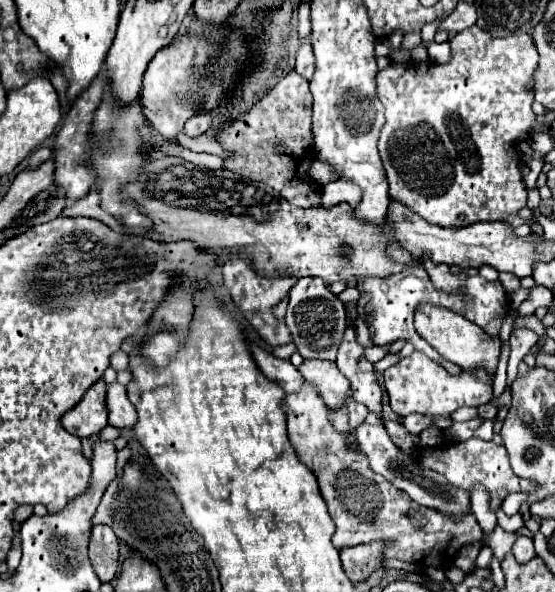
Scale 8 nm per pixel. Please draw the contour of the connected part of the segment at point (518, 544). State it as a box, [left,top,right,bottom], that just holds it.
[513,535,535,563]

